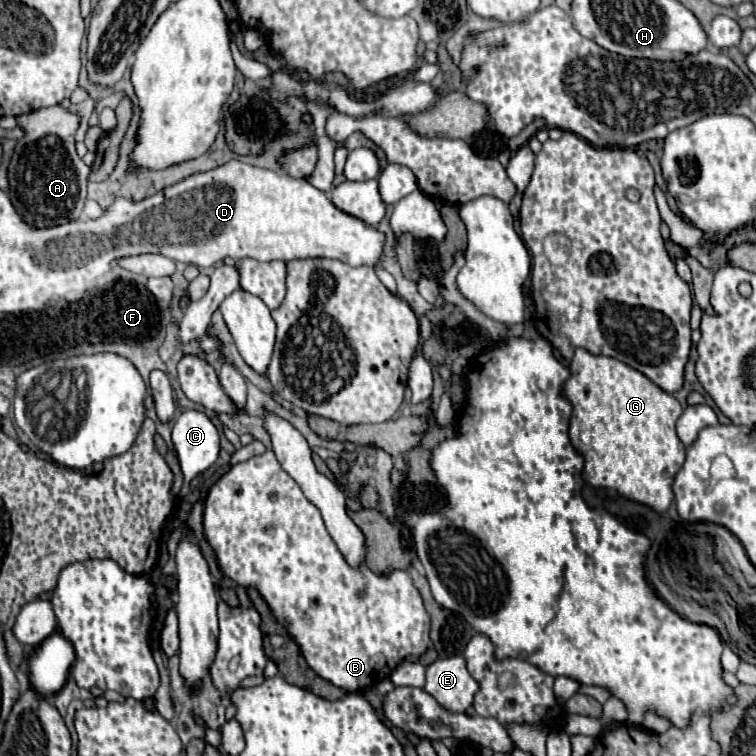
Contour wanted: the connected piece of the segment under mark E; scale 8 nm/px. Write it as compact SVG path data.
M462 655L436 659L426 667L424 691L432 695L446 711L464 713L478 691L478 683L466 669Z

